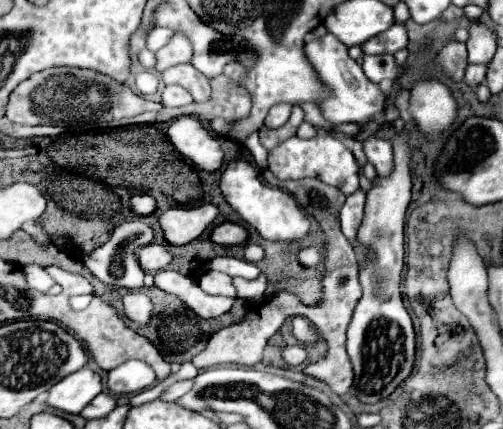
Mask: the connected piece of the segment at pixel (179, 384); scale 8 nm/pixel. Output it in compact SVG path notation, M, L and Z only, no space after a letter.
M176 381L160 395L160 399L162 401L178 401L184 393L188 393L190 387L192 387L192 381Z

